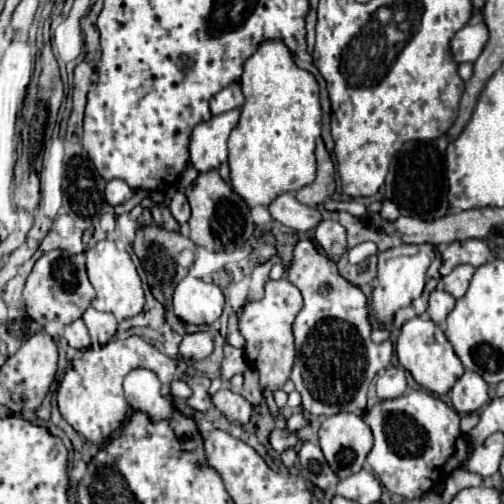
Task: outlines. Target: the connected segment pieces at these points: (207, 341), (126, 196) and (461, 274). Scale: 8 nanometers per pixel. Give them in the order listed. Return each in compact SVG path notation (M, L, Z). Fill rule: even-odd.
M208 332L186 334L180 344L180 356L184 360L204 360L212 354L212 348L214 348L214 342Z
M110 180L106 184L106 202L112 206L124 204L132 198L132 188L124 180Z
M462 264L462 266L456 266L448 276L442 278L444 282L444 290L450 292L454 298L462 298L470 286L470 280L474 276L474 266L468 266L468 264Z

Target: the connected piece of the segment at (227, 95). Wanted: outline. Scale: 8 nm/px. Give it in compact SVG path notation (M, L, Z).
M230 84L228 88L224 88L224 90L220 90L218 94L212 96L210 112L216 116L216 114L228 112L228 110L240 108L242 104L244 104L244 96L242 96L242 90L240 90L240 84Z

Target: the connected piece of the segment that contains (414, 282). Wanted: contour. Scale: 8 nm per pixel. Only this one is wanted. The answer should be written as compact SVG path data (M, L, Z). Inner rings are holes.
M398 244L398 246L392 246L390 250L378 254L380 286L374 288L372 306L374 306L376 318L382 324L390 324L396 310L408 306L414 298L418 298L422 294L424 282L426 282L426 270L432 264L432 260L436 258L434 250L436 250L436 246L432 246L432 244Z

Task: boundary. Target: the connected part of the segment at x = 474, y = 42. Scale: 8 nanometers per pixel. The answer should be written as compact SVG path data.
M482 13L474 14L470 22L458 30L452 38L452 54L458 64L474 62L480 54L484 44L488 42L488 28L484 24Z

